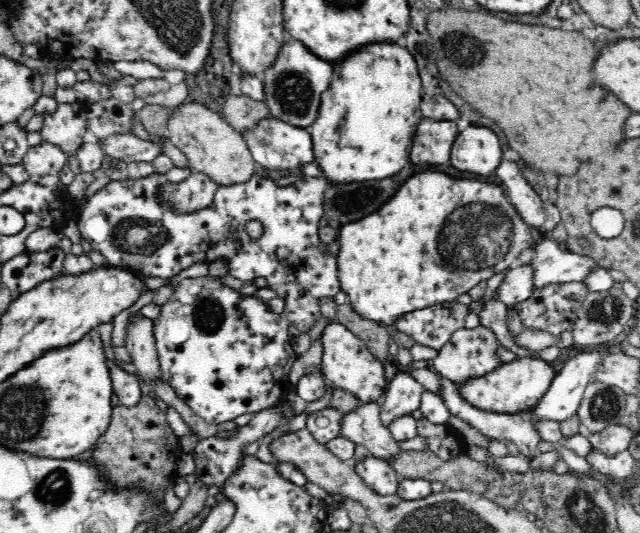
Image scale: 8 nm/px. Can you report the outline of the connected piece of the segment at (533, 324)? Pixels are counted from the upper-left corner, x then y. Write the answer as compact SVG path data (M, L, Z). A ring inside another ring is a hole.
M571 281L550 284L542 289L534 288L527 298L508 308L506 318L510 332L517 332L521 328L538 328L555 336L563 334L565 330L572 328L575 320L577 320L577 309L585 300L587 293L583 283Z

